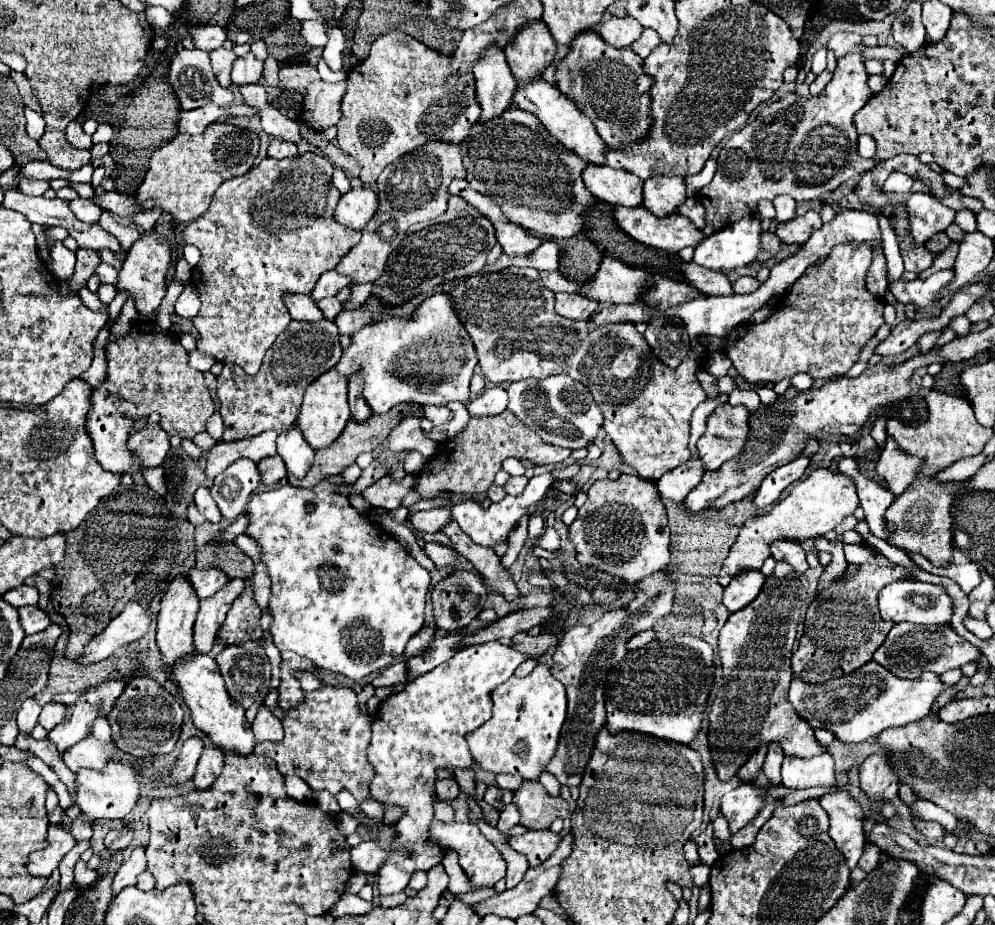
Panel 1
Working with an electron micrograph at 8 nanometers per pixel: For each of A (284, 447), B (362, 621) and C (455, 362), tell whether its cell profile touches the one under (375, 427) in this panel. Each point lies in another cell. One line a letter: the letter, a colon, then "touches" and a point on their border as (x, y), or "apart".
A: touches (308, 470)
B: touches (301, 485)
C: touches (391, 407)

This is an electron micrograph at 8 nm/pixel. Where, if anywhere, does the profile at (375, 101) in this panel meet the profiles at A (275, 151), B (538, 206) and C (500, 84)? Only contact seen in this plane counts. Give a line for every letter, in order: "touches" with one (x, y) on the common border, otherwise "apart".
A: apart
B: touches (468, 132)
C: touches (476, 95)

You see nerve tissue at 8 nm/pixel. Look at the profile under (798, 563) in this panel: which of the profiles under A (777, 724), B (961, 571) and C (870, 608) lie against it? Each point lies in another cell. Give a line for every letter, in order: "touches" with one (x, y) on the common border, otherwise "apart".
A: touches (791, 565)
B: apart
C: apart

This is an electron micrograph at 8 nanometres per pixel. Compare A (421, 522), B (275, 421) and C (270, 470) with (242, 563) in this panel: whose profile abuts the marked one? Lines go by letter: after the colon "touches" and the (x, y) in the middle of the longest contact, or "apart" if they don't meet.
A: apart
B: apart
C: apart

